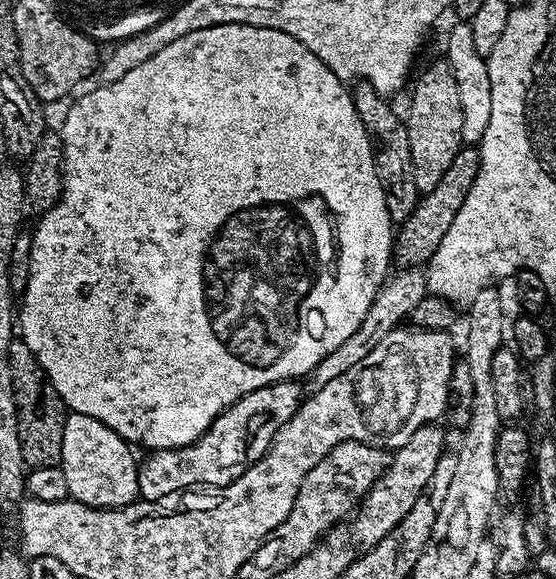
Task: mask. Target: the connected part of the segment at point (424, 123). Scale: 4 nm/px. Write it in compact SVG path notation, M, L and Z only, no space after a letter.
M445 59L434 61L418 77L414 85L414 98L410 101L410 114L405 114L408 147L412 147L412 176L416 178L419 194L432 191L436 183L452 167L452 159L462 148L464 111L460 111L460 91L452 67Z

